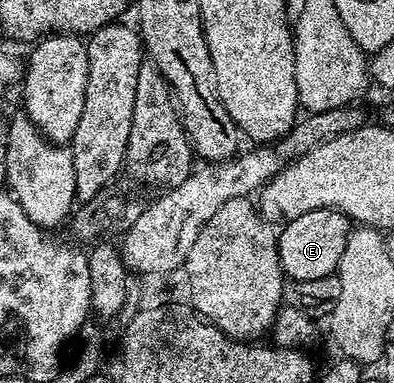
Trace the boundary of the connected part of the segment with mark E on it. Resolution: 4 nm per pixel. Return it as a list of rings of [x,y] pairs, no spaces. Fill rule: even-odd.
[[[316,209],[307,211],[295,219],[285,221],[280,230],[277,246],[281,270],[293,283],[321,283],[324,277],[332,278],[337,272],[337,264],[343,259],[343,249],[351,232],[351,222],[338,209]]]

